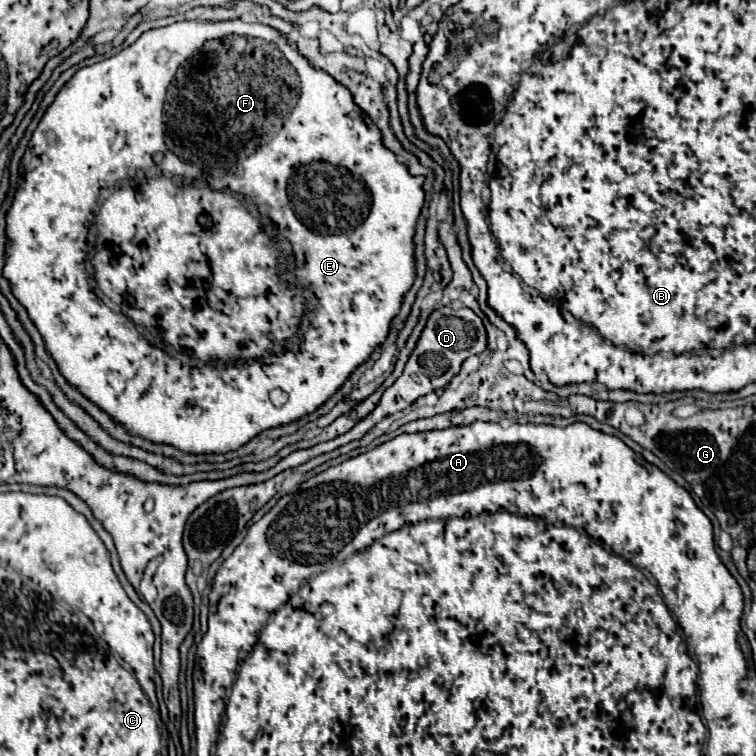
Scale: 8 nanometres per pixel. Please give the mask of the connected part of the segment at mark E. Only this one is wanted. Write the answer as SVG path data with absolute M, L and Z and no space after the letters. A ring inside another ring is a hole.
M234 18L234 20L222 20L222 22L200 22L200 20L182 20L182 22L174 22L174 24L170 24L170 26L162 26L162 28L152 28L152 30L148 30L148 32L144 32L144 34L142 34L142 36L140 36L140 38L138 38L138 40L136 40L136 42L134 42L134 44L132 44L132 46L128 46L128 48L124 48L124 50L120 50L120 52L118 52L118 54L114 54L114 56L110 56L110 58L106 58L106 60L100 60L100 62L96 62L96 64L90 64L90 66L84 66L84 68L80 68L80 70L78 70L78 72L76 72L76 74L74 74L74 76L72 76L72 80L70 80L70 82L68 82L68 84L64 84L64 86L62 86L62 90L60 90L60 92L58 92L58 94L56 94L56 98L54 98L54 102L52 102L52 104L50 104L50 106L48 106L48 108L46 108L46 110L44 110L44 114L42 114L42 118L40 118L40 124L38 124L38 126L36 126L36 130L34 130L34 132L32 132L32 138L30 138L30 142L28 142L28 152L30 152L30 154L32 154L32 156L34 156L34 158L36 158L36 162L34 162L34 164L32 164L32 166L30 166L30 168L26 168L26 172L24 172L24 184L22 184L22 186L20 186L20 188L18 188L18 192L16 192L16 194L14 194L14 200L12 200L12 206L10 206L10 210L8 210L8 212L6 212L6 238L8 238L8 244L6 244L6 262L4 262L4 268L2 268L2 276L4 276L4 278L6 278L6 280L8 280L8 284L10 284L10 290L12 290L12 294L14 294L14 296L16 296L16 300L18 300L18 302L20 302L20 304L22 304L22 306L24 306L24 308L26 308L26 312L28 312L28 316L30 316L30 320L32 320L32 322L34 322L34 326L36 326L36 328L38 328L38 332L40 332L40 334L42 334L42 340L44 340L44 346L46 346L46 352L48 352L48 354L50 354L50 356L52 356L52 358L54 358L54 362L56 362L56 366L58 366L58 370L60 370L60 374L62 374L62 376L64 376L64 378L66 378L66 380L68 380L68 384L70 384L70 386L74 386L74 388L76 388L76 390L78 390L78 392L82 392L82 394L84 394L84 396L86 396L86 398L88 398L88 400L90 400L90 402L92 402L92 404L96 404L96 406L98 406L98 408L100 408L100 410L102 410L102 412L106 412L106 414L108 414L108 416L110 416L110 418L112 418L112 420L114 420L114 422L116 422L116 424L120 424L120 426L122 426L122 428L124 428L124 430L126 430L126 432L128 432L128 434L132 434L132 436L140 436L140 438L144 438L144 440L150 440L150 442L156 442L156 444L170 444L170 446L174 446L174 448L178 448L178 450L182 450L182 452L188 452L188 454L226 454L226 452L230 452L230 450L238 450L238 448L242 448L242 446L244 446L244 444L248 444L248 442L250 442L250 440L252 440L252 438L254 438L254 436L258 436L258 434L260 434L260 432L264 432L264 430L270 430L270 428L276 428L276 426L286 426L286 424L290 424L290 422L296 422L296 420L302 420L302 418L306 418L306 416L308 416L308 414L312 414L312 412L314 412L314 410L316 410L316 408L320 408L320 406L322 406L322 404L324 404L324 402L326 402L326 400L328 400L328 398L330 398L330 396L332 396L332 394L334 394L334 392L336 392L336 390L338 390L338 388L340 388L340 386L342 386L342 384L344 384L344 382L346 382L346 380L348 380L348 378L350 378L350 374L352 374L352 372L354 372L354 370L356 370L356 368L358 368L358 366L360 366L360 364L364 364L364 362L366 362L366 360L368 360L368 358L370 358L370 356L372 356L372 352L374 352L374 350L376 350L376 348L378 348L378 346L380 346L380 344L382 344L382 342L384 342L384 340L386 340L386 336L388 336L388 332L390 332L390 324L392 324L392 318L394 318L394 316L396 316L396 314L398 314L398 312L400 312L400 306L402 306L402 300L404 300L404 294L406 294L406 292L408 292L408 290L410 290L410 288L412 288L412 284L414 284L414 278L416 278L416 268L414 268L414 232L416 232L416 222L418 222L418 216L420 216L420 212L422 212L422 206L424 206L424 176L412 176L412 174L410 174L410 172L408 172L408 164L406 164L406 162L400 162L400 160L398 160L398 158L396 158L396 154L394 154L394 152L392 152L392 150L388 150L388 148L386 148L386 146L384 146L384 144L382 144L382 134L380 134L380 128L378 128L378 126L376 126L376 124L374 124L374 122L372 122L372 120L370 120L370 118L368 118L368 116L366 116L366 114L364 114L364 112L362 112L362 110L360 110L360 108L358 108L358 106L356 106L356 102L354 102L354 98L352 98L352 92L350 92L350 90L348 90L348 88L346 88L346 86L340 86L340 82L336 82L336 80L334 80L334 78L332 78L332 76L330 76L330 74L328 74L328 72L324 72L324 70L320 70L320 68L314 68L314 66L312 66L312 64L310 64L310 62L308 62L308 58L304 58L304 56L302 56L302 54L300 54L300 52L298 52L298 48L294 48L294 46L290 46L290 42L288 42L288 40L286 40L286 36L284 36L284 34L280 34L280 32L278 32L278 30L276 30L276 28L272 28L272 26L266 26L266 24L260 24L260 22L254 22L254 24L250 24L250 22L242 22L242 20L240 20L240 18ZM228 34L240 34L240 36L254 36L254 38L262 38L262 40L272 40L272 42L274 42L274 44L276 44L276 46L278 46L278 48L280 48L280 50L282 50L282 52L284 52L284 56L286 56L286 58L288 58L288 60L290 60L290 64L292 64L292 66L294 66L294 68L296 68L296 70L298 70L298 76L300 76L300 84L302 84L302 92L300 92L300 98L298 98L298 104L296 104L296 106L294 106L294 110L292 110L292 114L290 114L290 118L288 118L288 120L286 120L286 124L284 124L284 128L282 128L282 130L280 130L280 132L278 132L278 134L276 134L276 136L274 136L274 138L272 138L272 140L270 140L270 142L268 142L268 144L264 144L264 146L262 146L262 148L260 148L260 150L256 150L256 152L254 152L254 154L252 154L252 156L248 156L248 166L252 166L252 170L256 170L256 174L260 174L260 178L268 178L268 182L270 182L270 184L272 184L272 186L270 186L270 184L260 184L260 186L258 186L258 184L236 184L236 182L238 182L238 180L240 180L240 178L234 178L234 176L236 176L236 174L234 174L234 170L232 170L232 172L226 172L226 174L232 174L232 176L212 176L212 178L218 178L218 180L208 180L208 184L210 184L210 186L212 186L212 188L230 188L230 190L232 190L232 192L238 192L238 194L242 194L242 198L244 198L244 200L246 200L246 202L252 202L252 204L256 204L256 206L258 206L258 214L260 214L260 216L266 216L266 218L272 218L272 220L274 220L274 222L264 222L264 220L262 220L262 218L256 218L256 216L252 216L252 214L250 214L250 212L248 212L248 208L246 208L246 206L244 206L244 204L242 204L242 202L240 202L240 198L238 198L238 196L236 196L236 194L232 194L232 192L230 192L230 190L212 190L212 188L208 188L208 186L206 186L206 184L196 184L196 182L189 182L189 181L192 181L192 180L193 180L193 179L194 179L194 180L196 180L196 179L198 179L198 178L200 178L200 177L201 177L201 174L198 174L198 168L196 168L196 166L192 166L192 164L188 164L188 162L187 162L187 163L186 163L186 162L185 162L185 163L184 163L184 161L183 161L183 160L180 160L180 161L178 161L178 159L174 159L174 160L173 160L173 161L171 161L171 163L170 163L170 158L171 158L171 157L172 157L172 158L173 158L173 157L174 157L174 156L175 156L175 155L174 155L174 154L173 154L173 152L171 152L171 151L170 151L170 150L168 150L168 148L167 148L167 146L166 146L166 144L165 144L165 141L164 141L164 140L165 140L165 136L166 136L166 126L165 126L165 123L164 123L164 121L163 121L163 107L164 107L164 96L166 96L166 88L168 88L168 84L170 84L170 82L172 82L172 78L174 78L174 74L176 74L176 70L178 70L178 66L180 66L180 64L182 64L182 62L184 62L184 60L186 60L186 58L188 58L188 56L192 56L192 54L194 54L194 52L196 52L196 50L198 50L198 46L202 46L202 44L204 44L204 42L208 42L208 40L212 40L212 38L222 38L222 36L228 36ZM150 172L152 172L152 174L156 174L156 172L162 172L162 174L164 174L164 176L156 176L156 178L142 178L142 176L146 176L146 174L150 174ZM170 179L179 179L179 180L181 180L181 181L182 181L182 182L184 182L184 184L174 184L174 182L172 182L172 180L170 180ZM124 180L128 180L128 184L126 184L126 186L122 186L122 182L124 182ZM114 186L116 186L116 190L114 190L114 192L112 192L112 194L110 194L110 196L108 196L108 198L106 198L106 200L104 200L104 202L102 202L102 204L99 204L99 196L100 196L100 190L102 190L102 188L114 188ZM300 186L304 186L304 188L302 188L302 190L304 190L304 192L306 192L306 190L308 190L308 192L310 192L310 190L316 190L316 194L314 194L314 196L312 196L312 194L308 194L308 196L306 196L306 194L300 194ZM90 224L92 224L92 226L94 226L94 228L96 228L96 246L88 246L88 226L90 226ZM280 239L281 239L281 240L290 240L290 242L292 242L292 246L294 246L294 252L296 252L296 254L298 254L298 258L300 258L300 260L304 260L304 262L306 262L306 264L304 264L304 266L300 266L300 268L296 268L296 276L298 276L298 282L300 282L300 284L302 284L302 286L304 286L304 288L302 288L302 286L300 286L300 285L298 285L298 284L290 284L290 282L288 282L288 280L287 280L287 279L288 279L288 275L287 275L287 270L288 270L288 261L287 261L287 259L286 259L286 258L285 258L285 257L283 257L283 256L281 256L281 255L280 255L280 250L279 250L279 249L278 249L278 245L279 245L279 244L280 244ZM90 278L92 278L92 282L94 282L94 284L96 284L96 288L98 288L98 290L102 290L102 294L104 294L104 296L108 296L108 298L110 298L110 300L112 300L112 302L114 302L114 304L116 304L116 306L118 306L118 310L120 310L120 312L116 312L116 310L112 310L112 308L108 308L108 306L106 306L106 304L104 304L104 302L102 302L102 300L100 300L100 298L96 298L96 294L94 294L94 292L92 292L92 290L90 290L90 286L88 286L88 282L90 282ZM304 314L306 314L306 318L308 318L308 322L310 322L310 324L312 324L312 328L310 328L310 330L306 330L306 334L304 334L304 340L302 340L302 352L300 352L300 354L298 354L298 356L294 356L294 354L290 354L290 352L280 352L280 354L270 354L270 353L272 353L272 352L275 352L275 351L277 351L277 350L279 350L279 349L280 349L280 348L282 348L282 347L283 347L283 346L284 346L284 344L288 344L288 342L290 342L290 340L292 340L292 336L296 336L296 334L298 334L298 328L300 328L300 326L302 326L302 322L304 322ZM146 334L148 334L148 336L150 336L150 338L152 338L152 340L154 340L154 342L156 342L156 344L158 344L158 346L160 346L160 348L170 348L170 350L172 350L172 352L174 352L174 354L184 354L184 350L186 350L186 352L192 352L192 354L190 354L190 356L192 356L192 358L196 358L196 360L200 360L200 362L204 362L204 364L212 364L212 362L214 362L214 364L228 364L228 362L234 362L234 364L228 364L228 366L202 366L202 368L188 368L188 366L182 366L182 364L180 364L180 358L178 358L178 356L170 356L170 354L168 354L168 352L166 352L166 350L158 350L158 348L152 348L152 346L150 346L150 342L148 342L148 340L146 340ZM276 386L280 386L280 389L282 389L282 390L283 390L283 391L284 391L284 392L285 392L285 393L286 393L286 394L288 394L288 400L286 400L286 404L282 404L282 406L274 406L274 404L272 404L272 402L270 402L270 398L269 398L269 393L270 393L270 390L272 390L272 388L276 388Z

